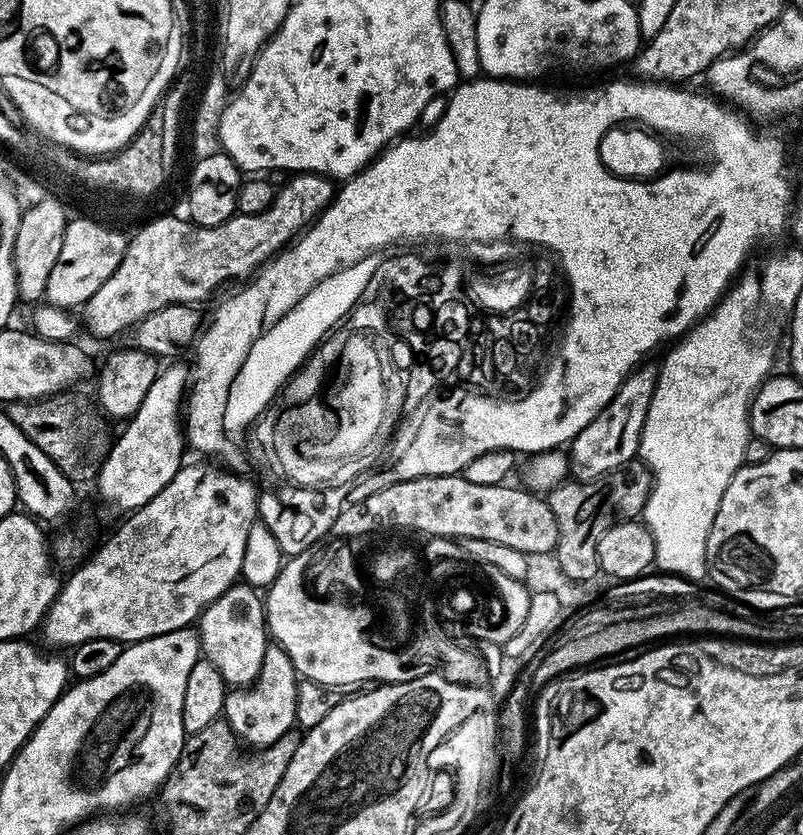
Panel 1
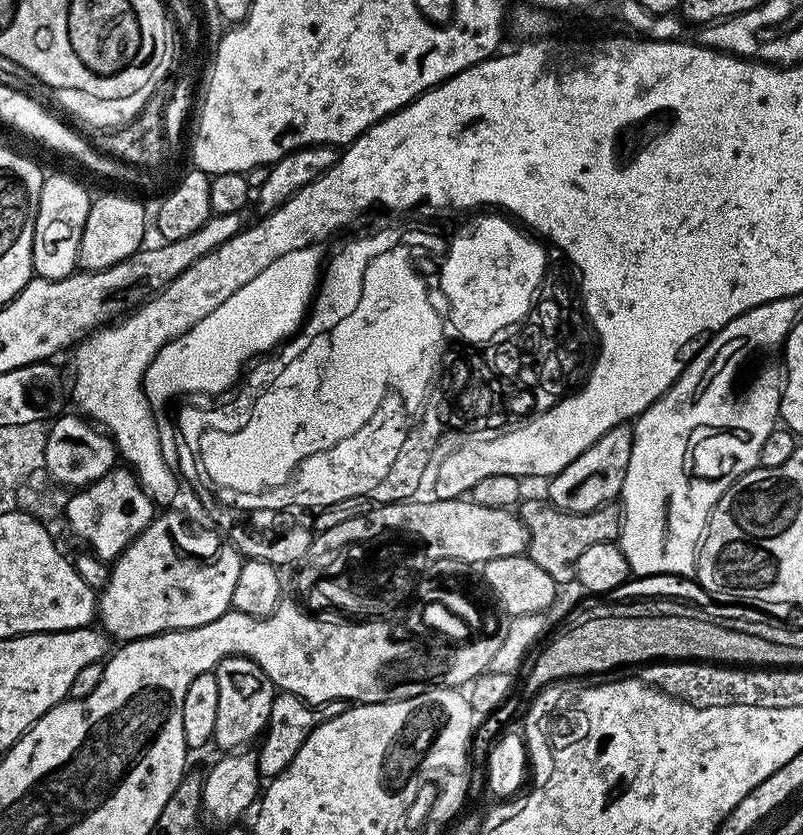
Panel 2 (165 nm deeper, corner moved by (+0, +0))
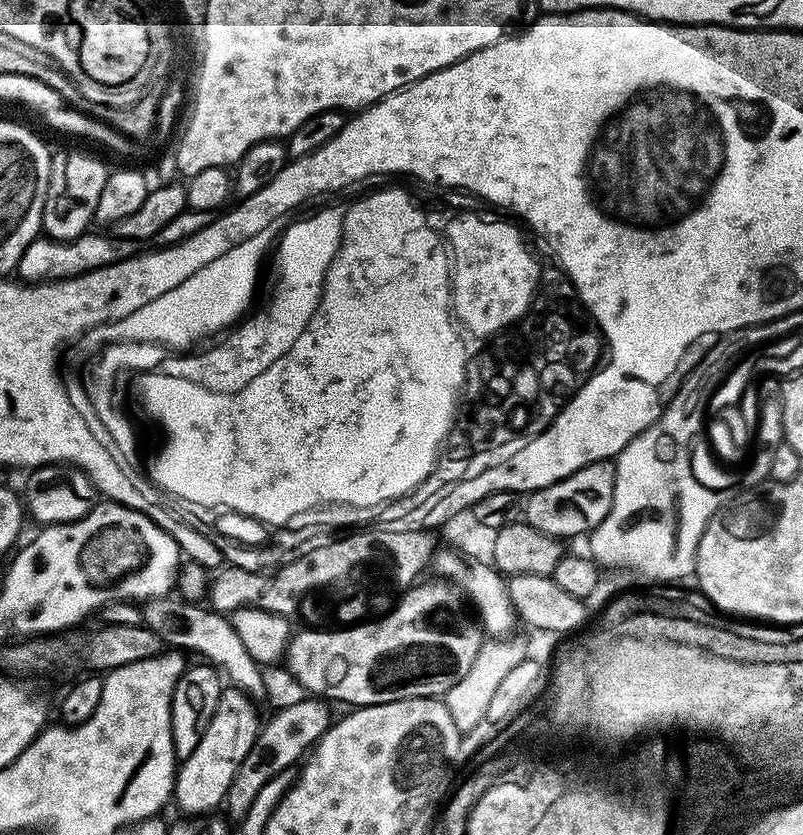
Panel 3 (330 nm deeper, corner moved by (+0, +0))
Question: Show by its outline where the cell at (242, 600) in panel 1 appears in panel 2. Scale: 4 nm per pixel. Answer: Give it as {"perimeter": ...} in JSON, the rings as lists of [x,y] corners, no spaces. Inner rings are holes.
{"perimeter":[[[228,656],[214,669],[218,682],[218,710],[212,723],[212,740],[220,750],[240,750],[268,727],[270,710],[277,694],[272,679],[253,660]]]}

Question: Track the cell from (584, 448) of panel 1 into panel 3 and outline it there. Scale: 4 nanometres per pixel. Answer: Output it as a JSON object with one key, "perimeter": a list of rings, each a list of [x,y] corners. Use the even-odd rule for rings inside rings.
{"perimeter":[[[599,460],[579,468],[574,474],[554,482],[550,486],[540,488],[531,493],[528,500],[523,501],[523,519],[534,530],[542,530],[542,534],[565,538],[564,536],[580,536],[591,533],[592,529],[599,526],[602,518],[610,510],[614,502],[614,482],[616,481],[616,465],[612,460]]]}

